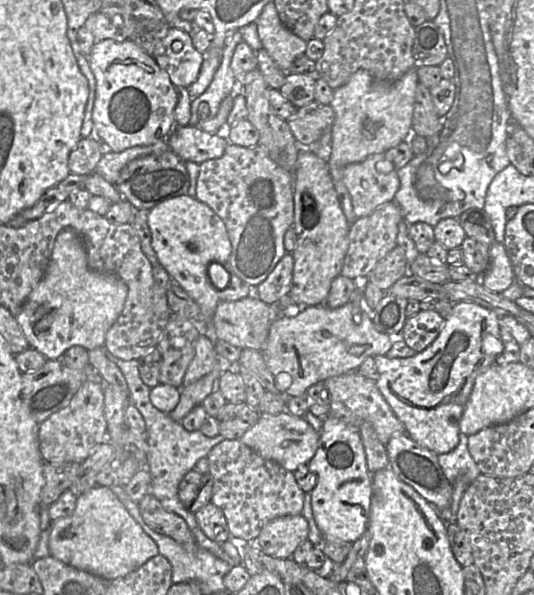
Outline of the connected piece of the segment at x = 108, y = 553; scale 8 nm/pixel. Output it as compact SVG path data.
M94 486L78 494L73 513L52 522L49 551L65 564L105 579L124 577L159 554L154 540L128 513L110 487L104 486Z

